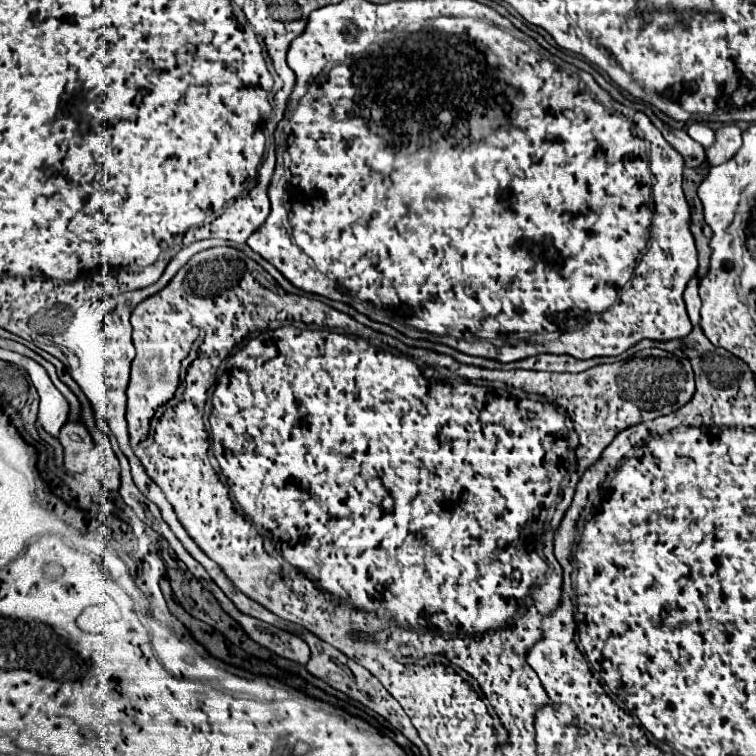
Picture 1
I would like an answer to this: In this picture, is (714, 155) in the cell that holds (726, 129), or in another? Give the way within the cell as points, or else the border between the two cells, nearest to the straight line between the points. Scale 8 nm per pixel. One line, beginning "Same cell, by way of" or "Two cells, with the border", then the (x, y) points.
Same cell, by way of (723, 142)

